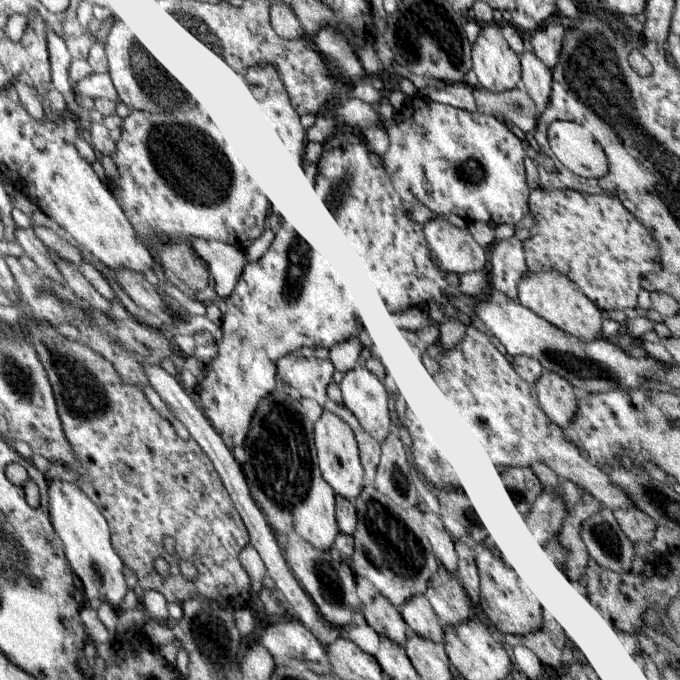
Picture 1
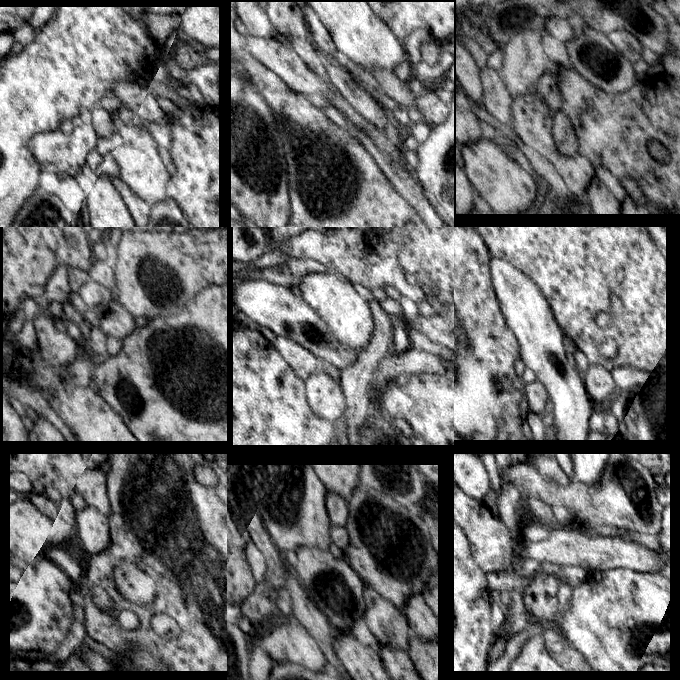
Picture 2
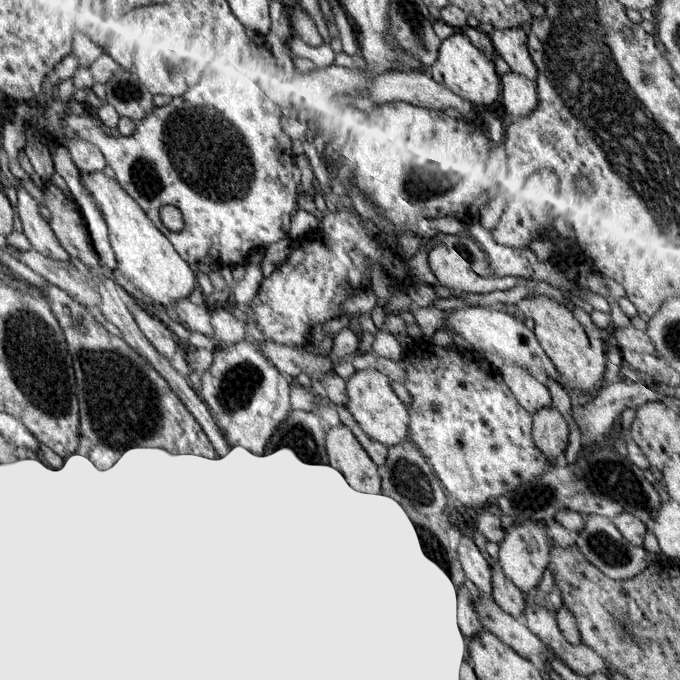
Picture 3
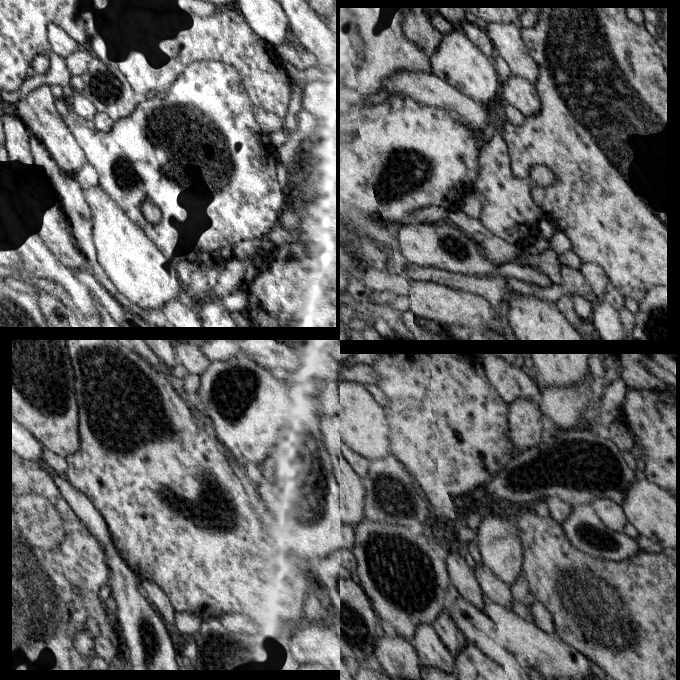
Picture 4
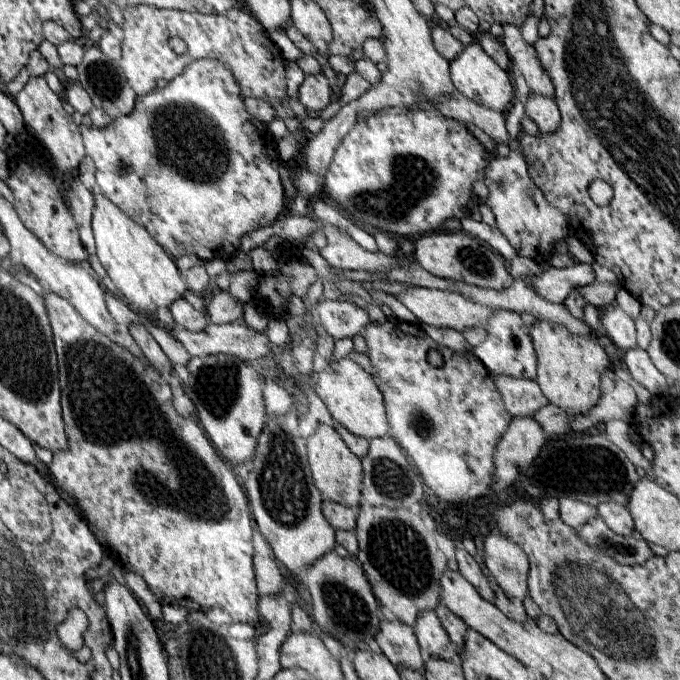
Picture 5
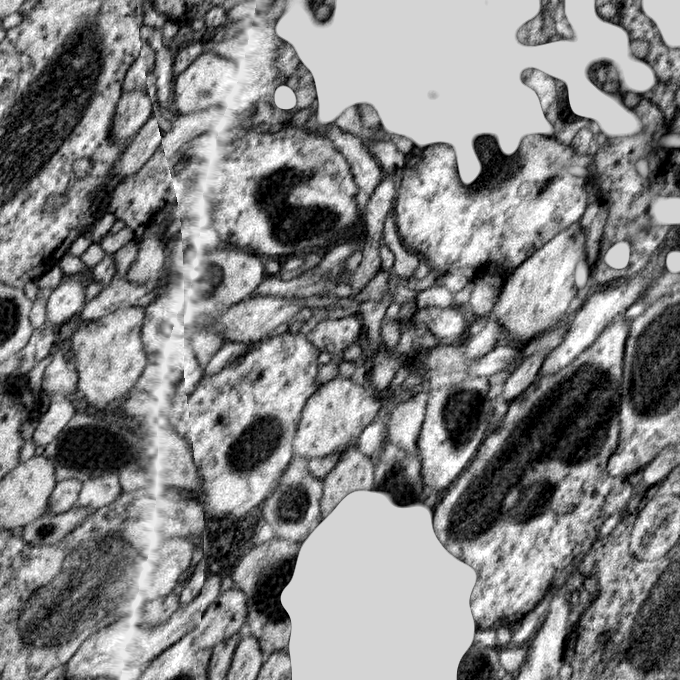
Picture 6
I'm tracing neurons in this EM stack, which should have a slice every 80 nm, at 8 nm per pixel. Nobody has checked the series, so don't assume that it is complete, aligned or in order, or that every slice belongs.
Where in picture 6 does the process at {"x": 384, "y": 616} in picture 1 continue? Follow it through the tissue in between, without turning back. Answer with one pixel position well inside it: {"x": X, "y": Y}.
{"x": 279, "y": 672}

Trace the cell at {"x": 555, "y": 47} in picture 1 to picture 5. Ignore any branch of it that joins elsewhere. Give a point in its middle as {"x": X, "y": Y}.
{"x": 524, "y": 56}

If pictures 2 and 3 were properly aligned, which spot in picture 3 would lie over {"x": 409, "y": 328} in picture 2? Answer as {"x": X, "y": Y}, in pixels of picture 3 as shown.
{"x": 620, "y": 346}

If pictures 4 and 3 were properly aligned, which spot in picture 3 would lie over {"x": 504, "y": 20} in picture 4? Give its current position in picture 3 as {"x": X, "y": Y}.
{"x": 506, "y": 23}

